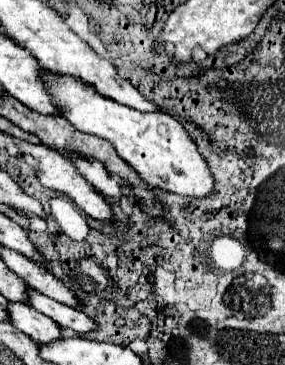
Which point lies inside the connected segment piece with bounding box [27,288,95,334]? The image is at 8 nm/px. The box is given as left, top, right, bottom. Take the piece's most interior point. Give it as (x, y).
(67, 317)

